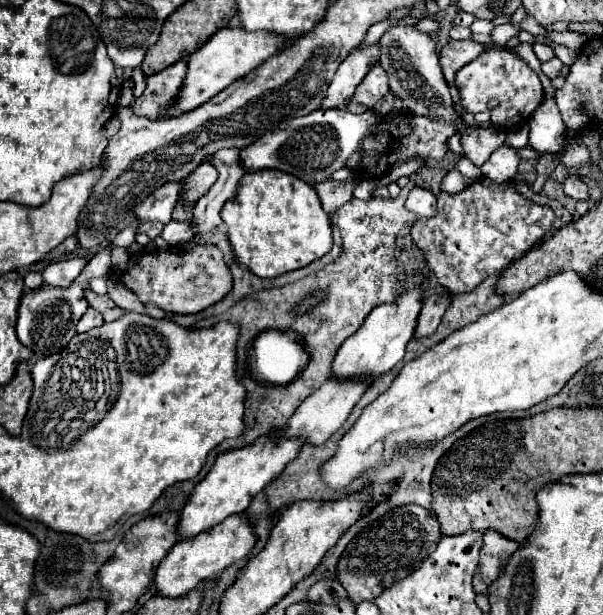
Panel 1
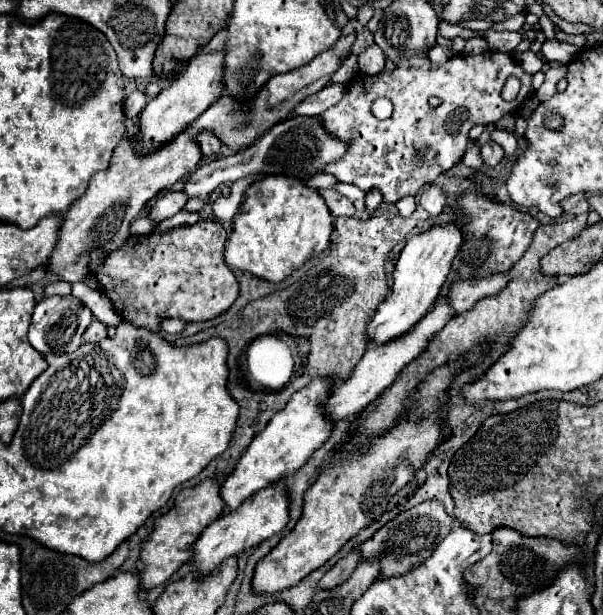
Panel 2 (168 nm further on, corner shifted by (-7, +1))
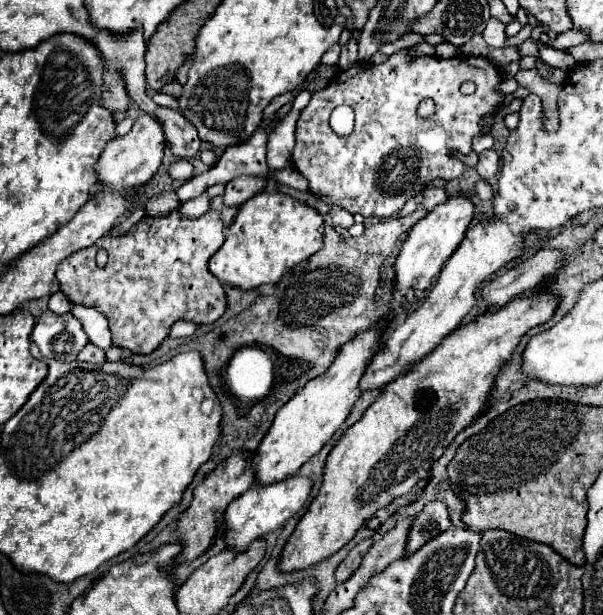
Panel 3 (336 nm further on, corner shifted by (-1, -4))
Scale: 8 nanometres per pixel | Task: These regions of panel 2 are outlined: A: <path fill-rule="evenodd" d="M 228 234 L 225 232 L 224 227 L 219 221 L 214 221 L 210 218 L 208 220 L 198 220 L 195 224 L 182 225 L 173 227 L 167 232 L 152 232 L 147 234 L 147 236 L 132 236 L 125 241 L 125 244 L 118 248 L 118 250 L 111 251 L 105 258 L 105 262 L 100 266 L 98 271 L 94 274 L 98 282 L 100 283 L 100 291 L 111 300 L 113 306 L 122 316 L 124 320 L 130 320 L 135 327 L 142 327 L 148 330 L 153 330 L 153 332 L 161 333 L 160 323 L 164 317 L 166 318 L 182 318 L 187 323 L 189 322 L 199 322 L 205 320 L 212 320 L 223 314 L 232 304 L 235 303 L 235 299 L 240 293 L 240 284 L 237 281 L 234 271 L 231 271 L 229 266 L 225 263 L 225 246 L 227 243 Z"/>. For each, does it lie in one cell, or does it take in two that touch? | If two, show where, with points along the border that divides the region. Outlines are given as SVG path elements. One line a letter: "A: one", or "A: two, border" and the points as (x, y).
A: one

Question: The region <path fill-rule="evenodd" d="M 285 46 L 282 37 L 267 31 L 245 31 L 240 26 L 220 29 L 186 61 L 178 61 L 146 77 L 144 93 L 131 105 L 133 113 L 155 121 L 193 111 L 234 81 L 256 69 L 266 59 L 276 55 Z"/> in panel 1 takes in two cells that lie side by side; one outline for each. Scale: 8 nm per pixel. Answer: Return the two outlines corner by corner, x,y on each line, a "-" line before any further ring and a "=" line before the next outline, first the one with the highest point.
240,26
218,30
201,49
187,58
187,70
182,86
174,100
162,109
161,118
178,117
204,105
219,91
256,69
285,46
282,37
267,31
245,31
=
183,60
146,77
144,93
131,105
133,113
145,116
152,121
160,119
162,109
165,109
178,94
186,70
187,62

